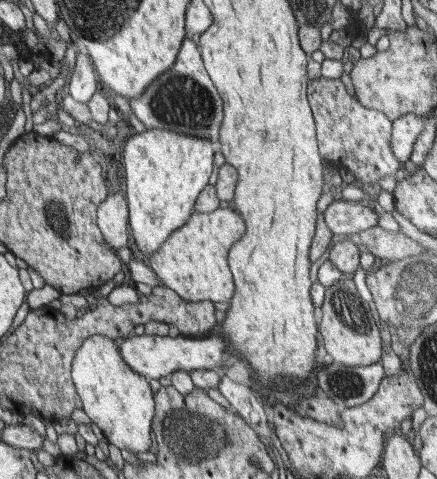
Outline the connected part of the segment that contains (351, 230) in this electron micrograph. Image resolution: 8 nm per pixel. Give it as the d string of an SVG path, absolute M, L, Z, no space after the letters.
M333 201L324 213L328 229L336 236L356 238L357 234L378 224L376 206L367 202Z

